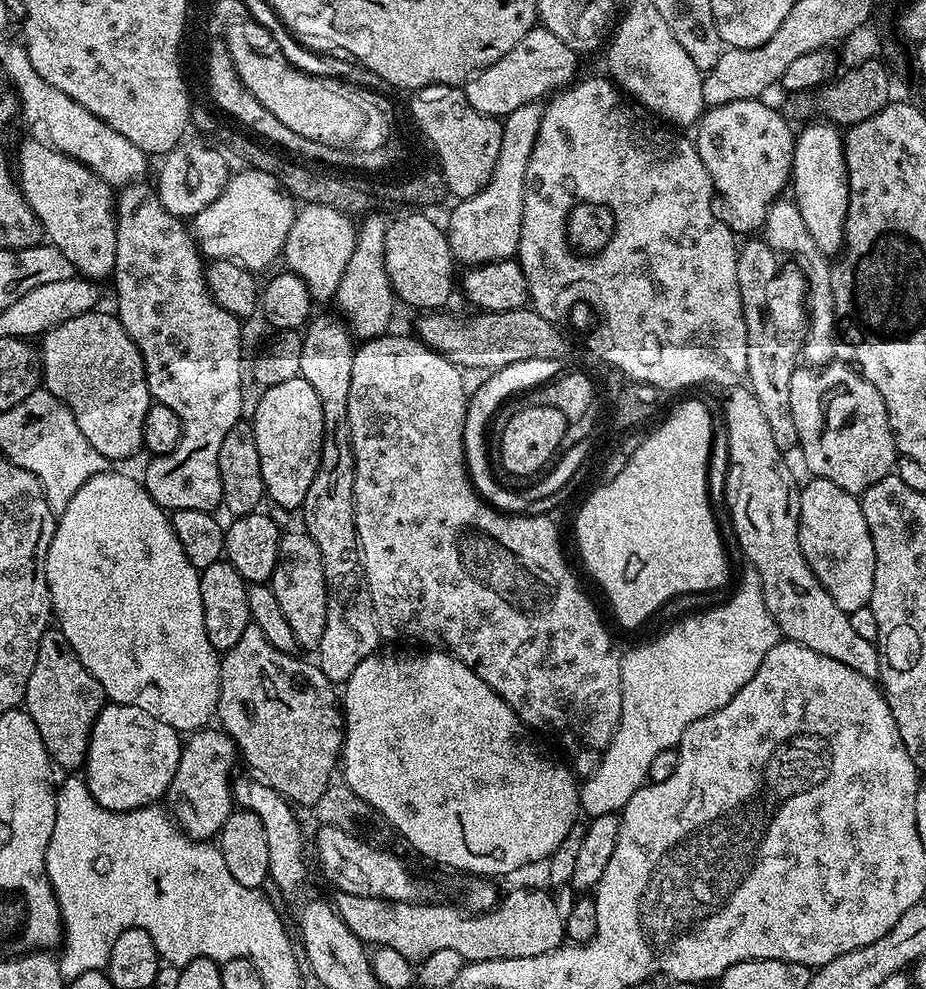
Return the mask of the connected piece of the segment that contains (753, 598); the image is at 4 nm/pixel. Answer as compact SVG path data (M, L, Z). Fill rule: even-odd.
M745 567L744 577L740 580L740 589L725 604L717 608L708 608L705 612L696 612L685 620L668 628L657 640L649 644L640 644L637 648L626 651L620 657L622 670L622 714L618 722L618 730L610 742L610 746L600 759L600 764L590 775L583 777L580 784L580 807L583 815L593 818L600 815L617 815L634 798L634 794L649 783L650 761L662 750L676 748L682 734L698 718L706 718L714 714L714 710L722 710L750 678L754 678L754 670L762 666L762 658L774 650L782 637L780 627L774 622L770 610L766 610L766 602L762 594L762 582L758 578L758 570Z

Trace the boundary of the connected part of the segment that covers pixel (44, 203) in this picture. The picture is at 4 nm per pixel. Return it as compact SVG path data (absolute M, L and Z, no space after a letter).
M39 142L28 144L18 148L18 179L30 210L42 222L47 243L62 250L81 277L95 282L109 279L116 271L118 246L113 185L55 148Z

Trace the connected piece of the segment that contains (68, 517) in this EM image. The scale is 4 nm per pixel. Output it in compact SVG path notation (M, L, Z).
M107 470L94 474L81 487L64 512L59 513L56 529L50 542L50 550L46 554L46 582L52 599L52 610L55 623L60 632L66 634L70 646L74 646L74 654L82 658L82 666L90 670L90 674L103 687L105 697L111 703L138 706L138 710L146 710L146 714L154 714L166 726L175 728L181 734L191 734L203 729L208 719L216 716L216 703L220 693L220 658L214 646L210 646L210 638L204 633L204 615L202 614L202 590L200 589L200 572L186 558L186 550L182 550L182 542L178 542L178 534L174 534L174 526L169 513L161 508L143 486L139 479L127 476L124 472Z

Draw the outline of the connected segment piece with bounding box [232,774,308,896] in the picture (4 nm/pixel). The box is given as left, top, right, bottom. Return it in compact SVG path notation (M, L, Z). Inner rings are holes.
M237 775L233 779L233 801L241 809L252 811L262 820L270 852L269 877L271 883L276 883L286 895L296 896L303 890L304 883L308 880L308 864L304 861L304 832L300 829L299 818L296 817L297 809L285 796L278 794L278 790L274 790L255 775L247 775Z

